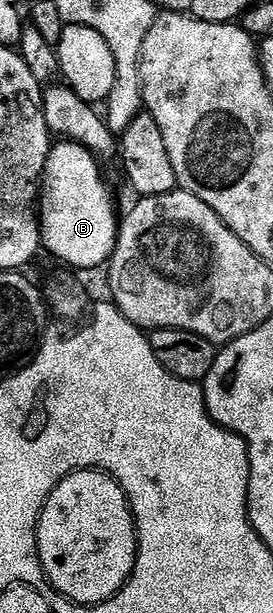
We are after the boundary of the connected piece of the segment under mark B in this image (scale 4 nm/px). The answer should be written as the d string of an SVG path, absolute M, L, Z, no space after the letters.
M64 139L58 140L49 150L49 158L45 164L43 178L43 212L41 218L41 244L53 257L62 261L62 266L79 269L97 269L112 258L117 246L117 232L119 230L119 213L113 202L113 193L101 174L102 162L89 150L74 145Z

